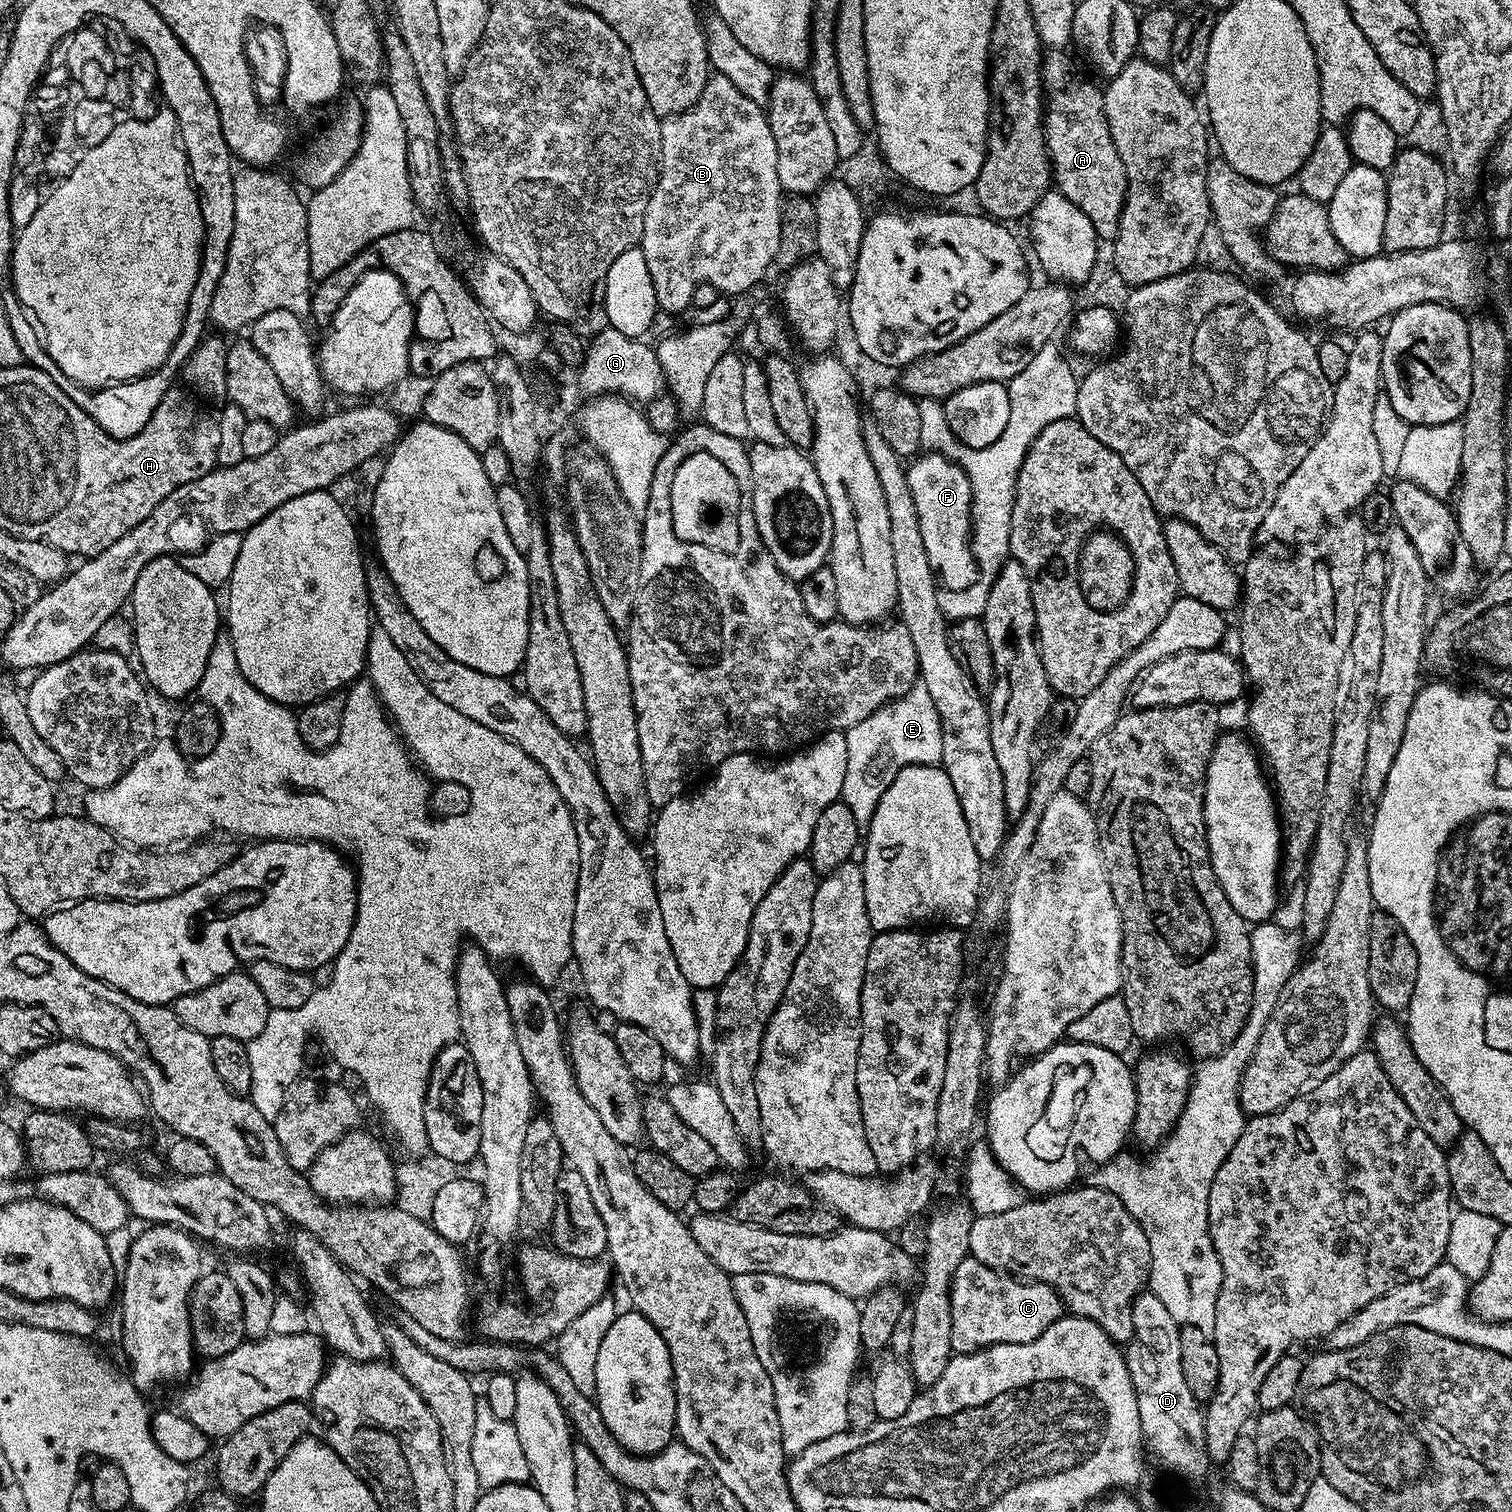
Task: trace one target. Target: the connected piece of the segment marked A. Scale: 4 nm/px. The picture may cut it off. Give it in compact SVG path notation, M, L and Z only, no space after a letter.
M1064 50L1045 51L1040 66L1040 77L1044 79L1044 141L1048 147L1048 156L1052 160L1052 179L1062 195L1070 198L1070 202L1074 202L1074 206L1078 206L1078 210L1082 210L1082 214L1090 218L1097 237L1101 241L1111 242L1118 234L1118 222L1128 189L1126 166L1122 166L1122 158L1118 158L1118 150L1114 146L1114 138L1106 122L1101 85L1087 80L1076 69L1075 62L1068 54Z

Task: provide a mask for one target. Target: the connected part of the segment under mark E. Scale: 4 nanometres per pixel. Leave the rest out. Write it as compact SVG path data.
M913 684L905 696L884 704L870 718L862 718L846 732L846 778L841 797L854 813L854 822L866 830L874 818L874 810L886 794L890 782L909 764L940 764L942 758L942 722L926 686Z

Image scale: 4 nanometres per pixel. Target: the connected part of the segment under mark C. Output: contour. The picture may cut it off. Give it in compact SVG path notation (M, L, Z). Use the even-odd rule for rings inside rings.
M969 1258L952 1276L950 1318L953 1353L977 1352L991 1344L1034 1342L1042 1330L1049 1328L1065 1312L1064 1301L1049 1284L1021 1280Z

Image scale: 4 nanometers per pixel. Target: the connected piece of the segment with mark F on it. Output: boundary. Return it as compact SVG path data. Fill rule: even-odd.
M925 453L912 463L907 467L908 481L918 508L919 526L930 564L947 591L968 589L980 578L971 547L972 487L969 476L940 453Z

